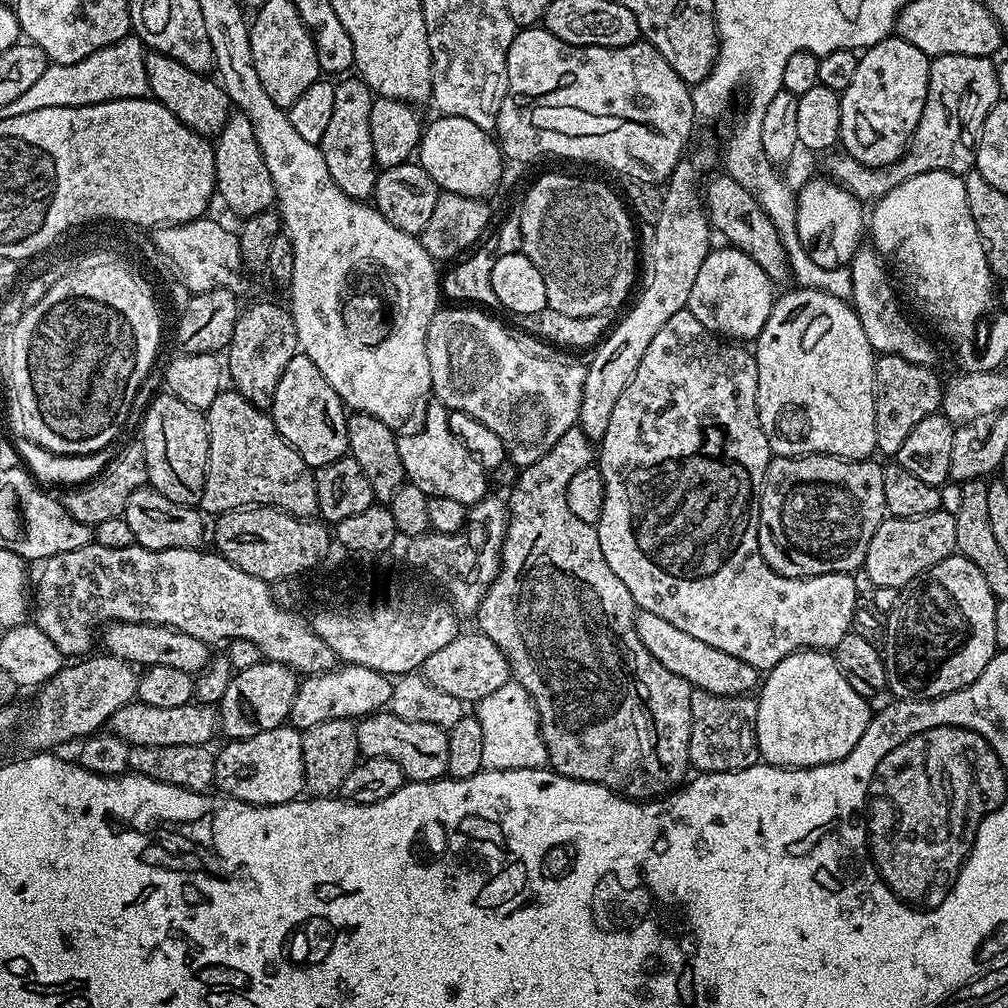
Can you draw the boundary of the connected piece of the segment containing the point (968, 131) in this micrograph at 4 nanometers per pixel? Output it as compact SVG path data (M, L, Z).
M942 54L931 57L928 66L928 93L922 118L904 153L885 168L871 168L858 162L847 152L836 150L823 157L824 168L828 171L825 173L861 202L881 200L887 192L894 190L894 186L918 174L967 173L976 162L976 142L986 114L1001 99L998 68L992 63L989 57L970 54Z

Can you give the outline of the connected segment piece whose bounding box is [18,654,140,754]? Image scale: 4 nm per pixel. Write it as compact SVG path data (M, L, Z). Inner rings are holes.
M107 654L96 655L65 663L60 672L54 674L54 678L46 681L35 693L36 705L29 716L27 713L18 732L18 737L28 747L29 753L56 750L59 744L67 740L75 741L77 738L91 736L93 732L99 732L105 727L114 710L137 699L136 687L140 681L137 669L122 658Z

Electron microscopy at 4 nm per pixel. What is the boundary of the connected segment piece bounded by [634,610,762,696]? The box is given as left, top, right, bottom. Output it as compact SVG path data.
M640 610L634 619L642 646L646 646L646 650L650 650L650 654L670 670L670 674L686 678L693 689L701 688L710 694L723 696L747 696L757 691L761 673L754 666L742 662L742 658L734 658L734 654L726 654L723 650L714 650L714 646L706 646L706 642L698 642L698 638L678 630L678 626L672 626L666 618Z

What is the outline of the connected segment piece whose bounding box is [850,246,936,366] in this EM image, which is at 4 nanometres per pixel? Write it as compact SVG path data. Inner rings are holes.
M861 246L852 255L850 267L852 270L850 302L862 322L862 330L866 330L866 338L870 338L872 351L885 356L906 358L908 362L915 364L935 365L935 346L908 321L907 314L896 305L897 289L890 279L890 272L886 267L884 257L871 246Z

